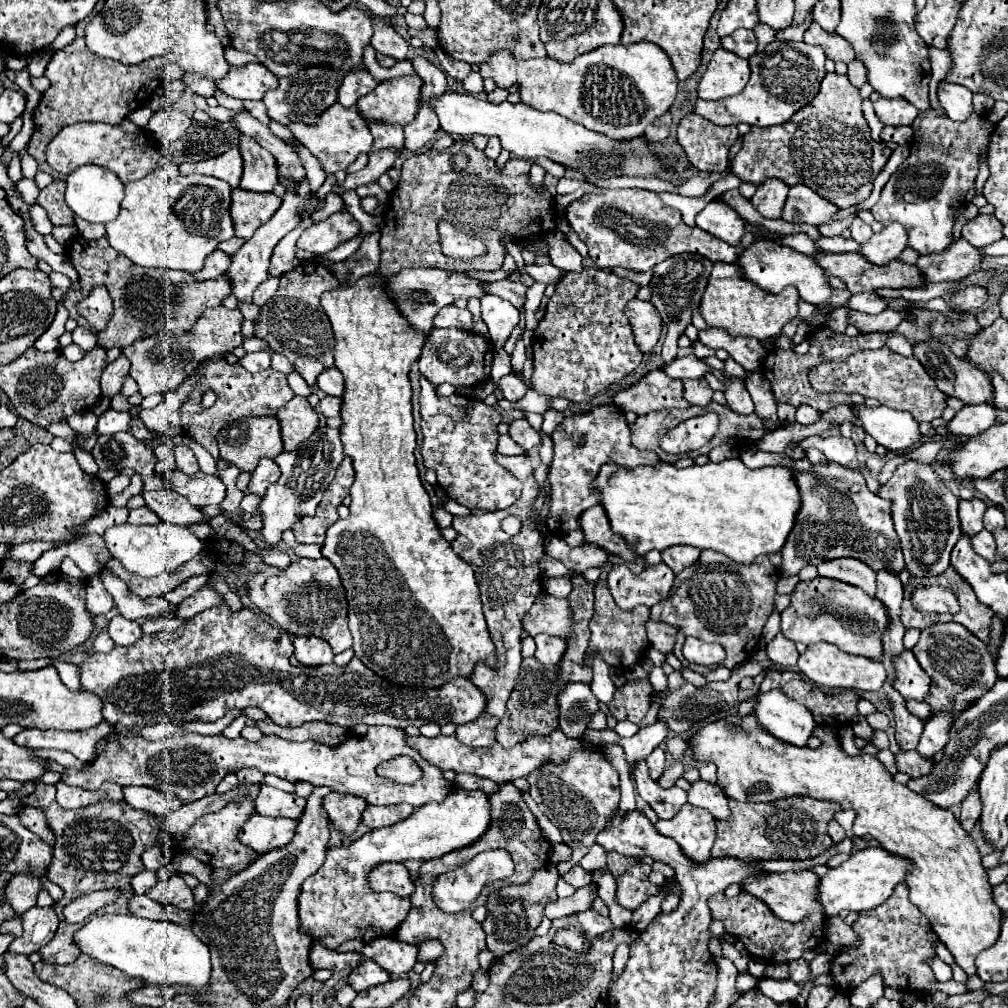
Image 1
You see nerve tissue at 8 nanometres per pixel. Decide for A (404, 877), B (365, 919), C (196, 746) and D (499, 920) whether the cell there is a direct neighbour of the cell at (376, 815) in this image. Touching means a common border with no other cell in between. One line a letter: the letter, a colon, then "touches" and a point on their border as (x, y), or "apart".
A: apart
B: touches (395, 823)
C: touches (391, 806)
D: apart

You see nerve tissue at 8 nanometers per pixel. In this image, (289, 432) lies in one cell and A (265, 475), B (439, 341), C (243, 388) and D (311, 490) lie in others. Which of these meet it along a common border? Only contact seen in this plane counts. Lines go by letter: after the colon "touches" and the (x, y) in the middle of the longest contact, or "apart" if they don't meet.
A: apart
B: apart
C: touches (285, 403)
D: touches (304, 442)

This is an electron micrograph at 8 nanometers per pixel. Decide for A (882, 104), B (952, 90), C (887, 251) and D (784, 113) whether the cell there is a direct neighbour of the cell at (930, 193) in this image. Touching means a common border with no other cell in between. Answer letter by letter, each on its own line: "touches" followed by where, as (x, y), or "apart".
A: touches (914, 118)
B: touches (958, 120)
C: touches (903, 226)
D: apart

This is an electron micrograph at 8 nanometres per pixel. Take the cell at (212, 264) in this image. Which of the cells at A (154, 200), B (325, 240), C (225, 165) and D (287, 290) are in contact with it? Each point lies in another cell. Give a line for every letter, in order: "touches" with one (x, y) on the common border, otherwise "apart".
A: touches (204, 261)
B: apart
C: apart
D: apart

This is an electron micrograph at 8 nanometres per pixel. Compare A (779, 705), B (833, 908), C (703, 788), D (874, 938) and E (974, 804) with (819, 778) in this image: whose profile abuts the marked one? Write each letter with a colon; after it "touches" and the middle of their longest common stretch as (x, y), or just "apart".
A: touches (775, 735)
B: touches (901, 855)
C: touches (723, 791)
D: touches (921, 911)
E: touches (963, 827)

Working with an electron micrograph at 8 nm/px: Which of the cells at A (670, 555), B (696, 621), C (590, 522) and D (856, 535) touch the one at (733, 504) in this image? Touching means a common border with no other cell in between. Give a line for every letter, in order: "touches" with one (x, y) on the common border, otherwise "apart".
A: touches (682, 544)
B: touches (733, 559)
C: touches (617, 533)
D: touches (798, 510)

